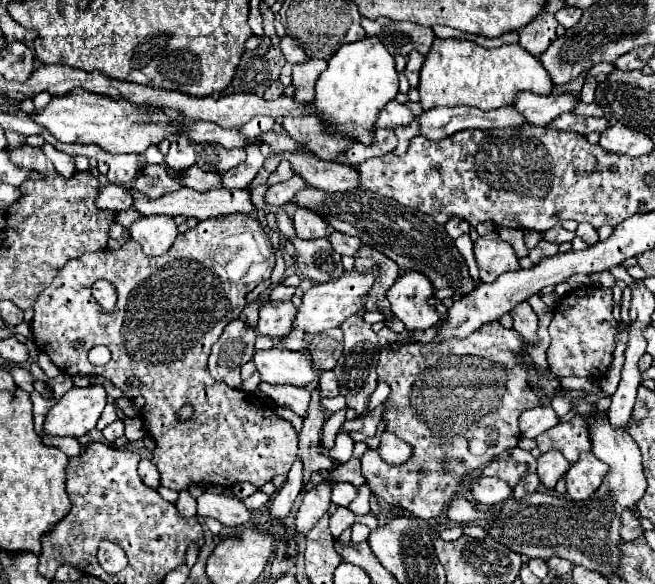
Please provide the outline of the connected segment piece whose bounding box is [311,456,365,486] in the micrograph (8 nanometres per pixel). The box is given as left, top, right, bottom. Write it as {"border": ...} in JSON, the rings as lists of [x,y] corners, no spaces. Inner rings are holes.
{"border":[[[351,456],[351,460],[347,460],[345,464],[339,464],[335,470],[329,472],[329,476],[323,476],[321,472],[313,472],[311,474],[311,482],[315,486],[319,486],[321,482],[351,482],[353,486],[361,486],[365,482],[363,474],[361,474],[361,460]]]}

